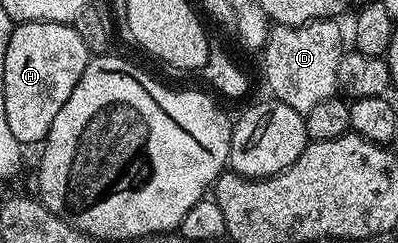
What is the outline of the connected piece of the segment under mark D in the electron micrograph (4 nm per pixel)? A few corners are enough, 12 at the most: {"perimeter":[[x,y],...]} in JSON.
{"perimeter":[[335,19],[275,25],[261,50],[274,100],[306,115],[336,96]]}

